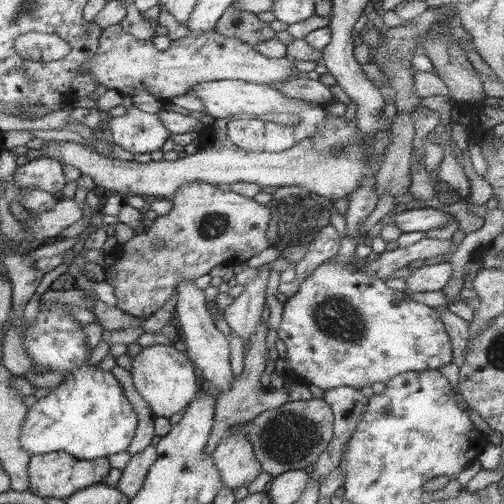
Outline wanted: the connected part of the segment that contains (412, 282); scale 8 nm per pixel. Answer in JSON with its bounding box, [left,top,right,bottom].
[405,262,451,292]

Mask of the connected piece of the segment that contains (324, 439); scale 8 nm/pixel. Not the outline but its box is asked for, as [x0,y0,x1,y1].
[247,398,333,478]

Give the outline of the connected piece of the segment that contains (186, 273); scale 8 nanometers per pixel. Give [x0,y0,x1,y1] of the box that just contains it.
[109,182,271,320]

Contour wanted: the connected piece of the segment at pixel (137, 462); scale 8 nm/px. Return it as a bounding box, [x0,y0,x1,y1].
[115,446,157,500]

